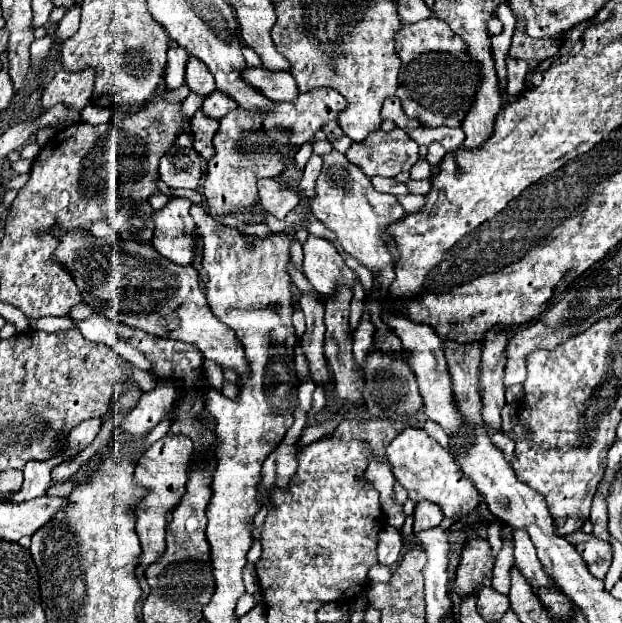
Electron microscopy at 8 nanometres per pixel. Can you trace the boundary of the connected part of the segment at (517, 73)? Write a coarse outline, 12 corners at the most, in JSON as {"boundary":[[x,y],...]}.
{"boundary":[[506,56],[506,100],[514,102],[526,88],[530,66]]}

